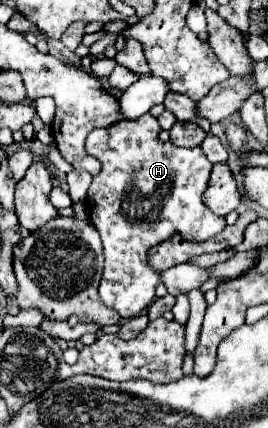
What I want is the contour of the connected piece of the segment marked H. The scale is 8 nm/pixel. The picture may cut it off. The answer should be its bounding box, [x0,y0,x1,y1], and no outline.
[85,113,227,319]

